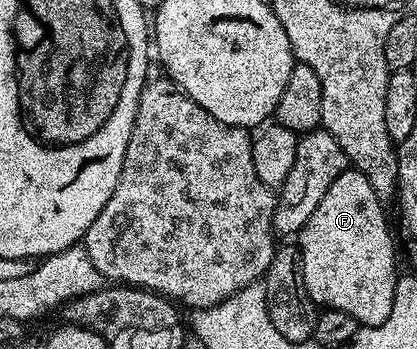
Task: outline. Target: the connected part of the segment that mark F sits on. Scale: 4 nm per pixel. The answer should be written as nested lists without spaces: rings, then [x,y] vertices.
[[[347,168],[332,180],[332,188],[324,192],[324,200],[316,204],[316,212],[308,216],[308,224],[300,231],[302,271],[308,296],[319,307],[348,312],[348,316],[365,326],[388,320],[400,273],[400,267],[394,263],[394,238],[382,210],[384,204],[372,192],[368,176]]]

